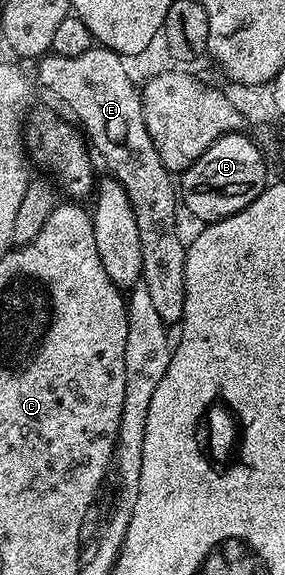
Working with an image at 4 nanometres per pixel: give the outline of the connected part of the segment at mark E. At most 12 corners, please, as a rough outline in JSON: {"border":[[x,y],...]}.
{"border":[[94,44],[36,59],[123,184],[141,276],[166,324],[185,303],[179,186],[126,59]]}

